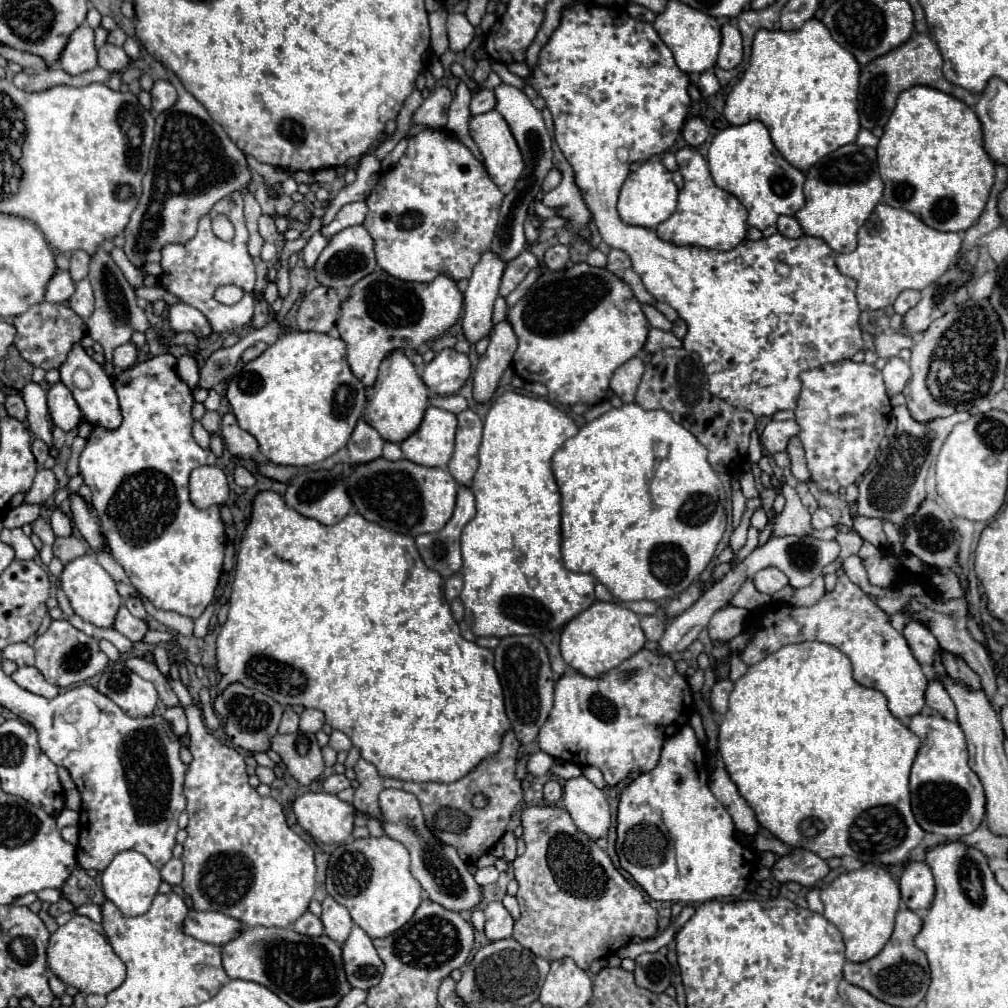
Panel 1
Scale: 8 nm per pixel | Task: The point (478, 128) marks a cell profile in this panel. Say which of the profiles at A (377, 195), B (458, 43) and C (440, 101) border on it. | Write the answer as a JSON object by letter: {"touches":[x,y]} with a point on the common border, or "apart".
{"A":{"touches":[492,179]},"B":"apart","C":"apart"}

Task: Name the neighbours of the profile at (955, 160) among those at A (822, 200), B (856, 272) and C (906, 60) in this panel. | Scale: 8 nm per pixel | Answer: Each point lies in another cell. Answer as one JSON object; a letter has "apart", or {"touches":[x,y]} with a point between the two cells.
{"A":{"touches":[879,174]},"B":{"touches":[920,219]},"C":{"touches":[929,87]}}

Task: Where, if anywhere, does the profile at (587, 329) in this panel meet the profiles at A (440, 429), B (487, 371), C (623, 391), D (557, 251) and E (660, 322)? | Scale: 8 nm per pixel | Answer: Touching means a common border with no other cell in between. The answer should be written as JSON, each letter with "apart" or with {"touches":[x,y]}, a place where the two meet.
{"A":"apart","B":{"touches":[517,339]},"C":{"touches":[617,368]},"D":{"touches":[560,269]},"E":{"touches":[645,316]}}

